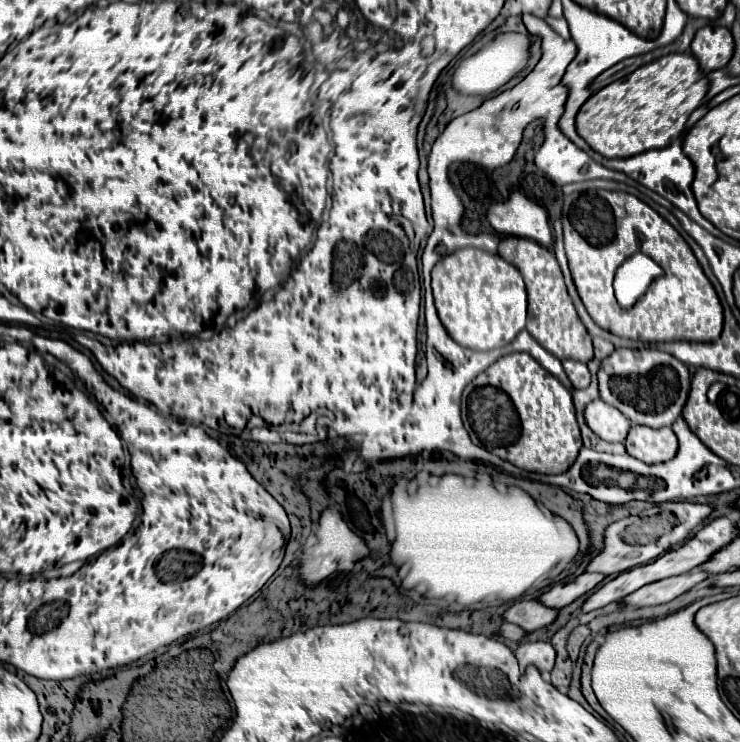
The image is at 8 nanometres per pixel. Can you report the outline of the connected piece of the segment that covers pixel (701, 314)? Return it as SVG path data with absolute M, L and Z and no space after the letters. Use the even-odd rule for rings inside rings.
M584 191L564 199L562 209L564 247L572 279L588 315L610 333L644 343L670 341L668 337L688 337L688 341L714 341L722 333L722 305L704 275L698 259L684 237L638 197L622 191ZM634 253L652 257L664 269L664 279L656 279L632 309L622 309L614 299L612 277L616 269Z

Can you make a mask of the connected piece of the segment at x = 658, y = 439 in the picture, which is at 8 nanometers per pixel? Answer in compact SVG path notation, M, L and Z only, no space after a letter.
M634 425L626 437L626 451L644 463L664 463L678 451L676 435L670 427L650 429Z

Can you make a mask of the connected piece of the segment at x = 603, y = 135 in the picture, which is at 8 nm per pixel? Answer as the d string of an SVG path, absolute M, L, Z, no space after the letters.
M692 53L664 55L592 95L576 115L578 133L596 153L610 159L662 149L682 135L690 113L702 105L708 93L708 77L702 75Z

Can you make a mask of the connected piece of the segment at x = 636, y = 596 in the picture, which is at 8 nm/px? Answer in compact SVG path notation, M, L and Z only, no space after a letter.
M694 569L690 573L682 573L682 575L676 575L676 577L668 577L668 579L650 583L646 587L640 587L632 595L628 595L624 599L624 603L630 605L630 607L646 607L646 605L668 603L668 601L676 599L678 595L686 593L688 589L692 589L694 585L698 585L700 581L704 581L706 577L708 577L708 573L702 571L702 569Z

